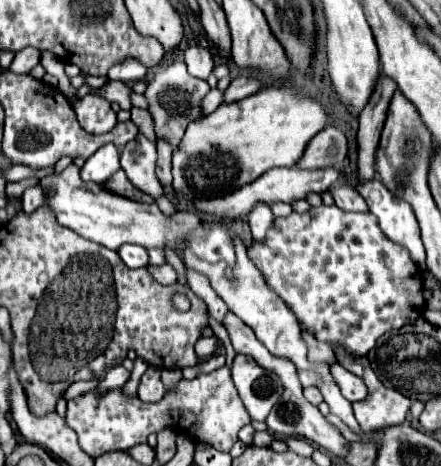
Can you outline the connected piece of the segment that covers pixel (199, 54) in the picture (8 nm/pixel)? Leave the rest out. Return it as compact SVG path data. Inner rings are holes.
M192 45L184 51L184 61L188 65L188 73L192 77L200 77L200 79L208 79L208 75L214 69L214 61L212 61L212 53L200 45Z

